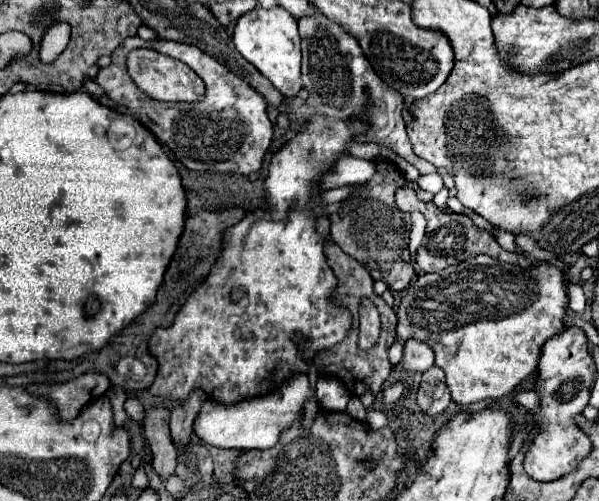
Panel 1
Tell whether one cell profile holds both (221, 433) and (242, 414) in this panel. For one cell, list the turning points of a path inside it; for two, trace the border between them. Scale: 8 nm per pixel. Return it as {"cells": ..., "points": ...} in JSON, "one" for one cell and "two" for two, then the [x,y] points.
{"cells":"one","points":[[222,433]]}

